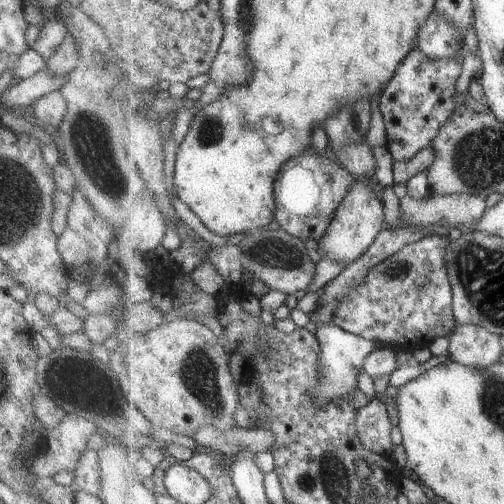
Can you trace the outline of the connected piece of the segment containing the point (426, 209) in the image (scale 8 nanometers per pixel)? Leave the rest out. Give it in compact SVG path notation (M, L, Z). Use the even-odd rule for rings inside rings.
M434 190L423 199L408 194L402 199L401 209L410 223L443 225L461 237L479 231L477 222L487 212L482 195L438 195Z

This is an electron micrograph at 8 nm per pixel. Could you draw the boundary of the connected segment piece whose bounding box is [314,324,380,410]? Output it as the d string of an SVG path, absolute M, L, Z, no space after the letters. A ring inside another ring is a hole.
M317 324L317 336L322 346L322 356L320 356L320 386L314 392L316 406L324 410L326 404L336 402L336 400L348 400L360 390L358 374L364 369L366 358L375 352L380 346L374 340L367 340L362 336L356 336L338 327L336 324Z

